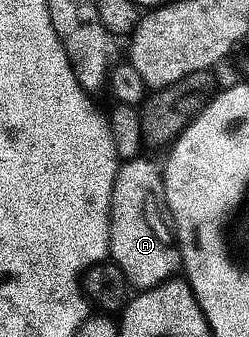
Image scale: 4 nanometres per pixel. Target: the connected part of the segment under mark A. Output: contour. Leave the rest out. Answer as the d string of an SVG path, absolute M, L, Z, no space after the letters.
M147 160L120 165L111 197L110 259L121 268L128 283L138 291L151 290L170 281L182 267L182 251L176 246L168 220L162 169Z

